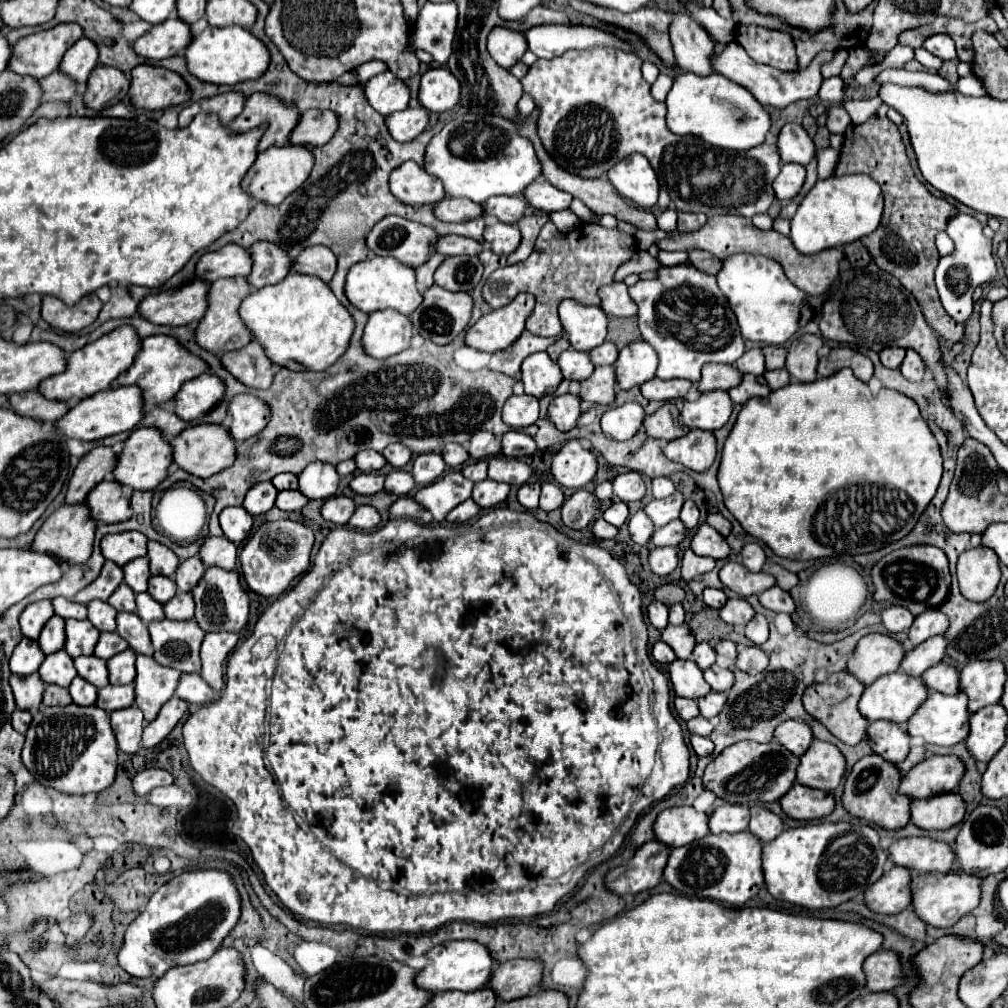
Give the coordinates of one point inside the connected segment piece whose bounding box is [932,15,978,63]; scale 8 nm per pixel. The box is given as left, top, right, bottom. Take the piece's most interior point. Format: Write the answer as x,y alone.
961,32

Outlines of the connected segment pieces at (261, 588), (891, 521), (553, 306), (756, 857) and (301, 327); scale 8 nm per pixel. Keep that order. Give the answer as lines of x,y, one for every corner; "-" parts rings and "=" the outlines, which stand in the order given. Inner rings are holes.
280,519
280,521
266,521
258,527
258,531
246,541
240,553
242,575
250,587
260,597
278,597
284,593
294,579
310,567
310,551
314,545
312,529
304,527
298,521
=
846,369
830,377
818,379
814,383
790,383
770,393
766,399
750,399
750,403
746,403
742,411
738,413
738,419
724,443
722,459
718,467
718,485
724,495
724,505
738,519
744,531
764,541
778,557
798,559
798,561
872,553
882,549
888,543
900,541
902,537
906,537
908,531
912,531
918,517
932,501
938,489
940,477
942,477
942,455
938,451
938,443
934,435
930,433
926,421
922,419
918,411
918,405
910,397
890,389
880,389
878,393
872,393
866,383
862,383
860,379
854,379
852,371
846,371
=
546,223
532,255
522,263
494,271
482,287
482,297
492,309
498,309
508,305
518,293
532,293
538,299
532,315
526,319
526,329
534,335
556,337
562,331
562,325
558,323
560,301
572,297
580,305
600,305
596,295
598,287
610,285
616,269
628,261
634,251
636,239
618,233
618,229
584,223
570,233
558,235
558,229
552,223
=
748,831
734,835
706,835
694,843
688,843
686,847
670,849
664,881
684,897
702,897
730,907
742,907
764,885
762,843
758,843
758,839
754,839
754,835
=
288,273
280,283
262,287
254,293
250,293
240,309
240,319
244,321
246,329
252,333
252,339
262,345
266,357
278,365
286,367
290,371
324,371
346,351
346,343
350,343
350,335
354,331
354,321
346,307
334,297
330,287
322,283
320,279
314,279
310,275
298,275
298,273

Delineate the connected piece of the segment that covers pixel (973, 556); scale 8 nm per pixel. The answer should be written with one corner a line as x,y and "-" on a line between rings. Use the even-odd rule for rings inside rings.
978,547
968,549
958,559
960,593
970,601
988,601
1000,581
1000,563
994,551

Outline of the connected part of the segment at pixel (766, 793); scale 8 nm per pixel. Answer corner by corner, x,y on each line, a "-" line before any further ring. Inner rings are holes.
742,741
724,749
706,767
702,775
702,785
704,789
712,791
726,803
738,803
738,805
772,803
778,801
794,785
796,767
798,767
798,757
790,755
790,751
786,751
786,747
782,747
778,741
770,741
764,745
754,741

